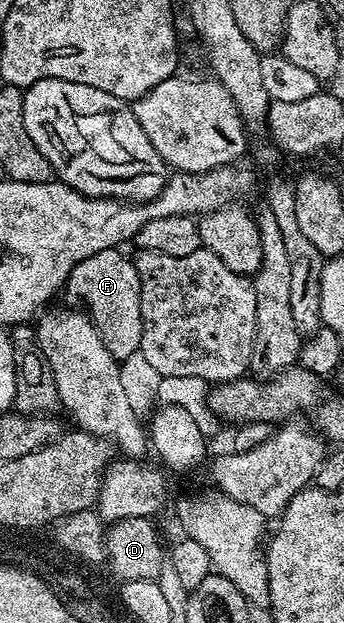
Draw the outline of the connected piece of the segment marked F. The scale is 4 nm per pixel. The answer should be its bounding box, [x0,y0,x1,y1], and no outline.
[65,248,143,360]

